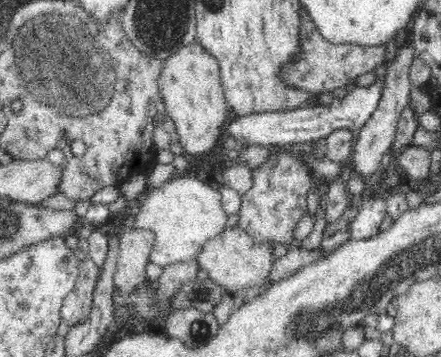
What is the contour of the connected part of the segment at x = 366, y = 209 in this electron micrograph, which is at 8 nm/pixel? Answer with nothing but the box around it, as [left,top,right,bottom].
[351,197,386,240]

